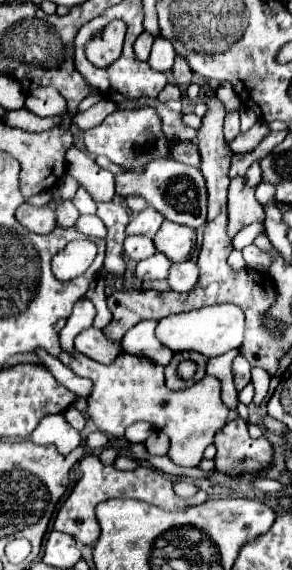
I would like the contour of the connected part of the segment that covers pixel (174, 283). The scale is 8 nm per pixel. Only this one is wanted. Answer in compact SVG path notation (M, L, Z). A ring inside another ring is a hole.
M186 261L186 263L176 263L170 267L168 273L168 285L172 291L178 293L186 293L190 291L198 281L198 267L194 261Z

